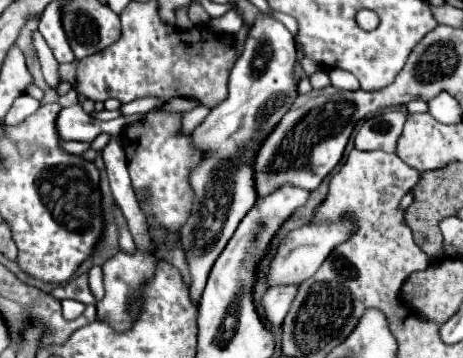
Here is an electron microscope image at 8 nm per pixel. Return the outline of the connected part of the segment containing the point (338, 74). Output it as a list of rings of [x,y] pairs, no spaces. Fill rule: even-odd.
[[[329,69],[329,79],[331,79],[331,85],[337,87],[337,89],[347,89],[347,91],[357,91],[359,89],[357,79],[353,75],[347,75],[341,69]]]

